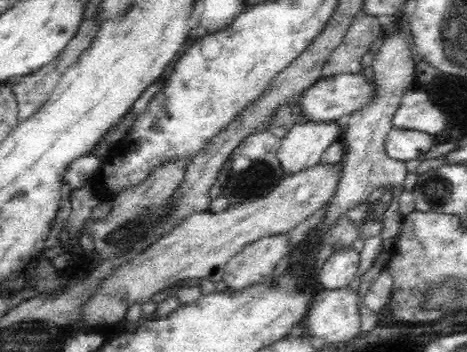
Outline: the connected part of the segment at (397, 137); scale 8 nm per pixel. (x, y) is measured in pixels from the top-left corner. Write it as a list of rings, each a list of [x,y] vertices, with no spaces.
[[[390,129],[384,146],[388,156],[396,160],[408,161],[425,154],[436,146],[435,133],[421,130]]]

